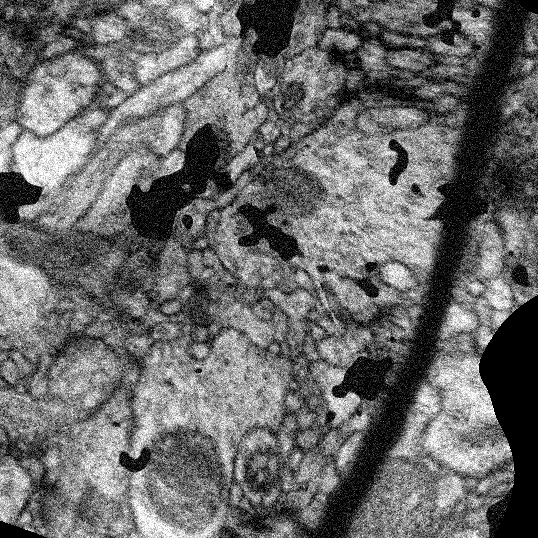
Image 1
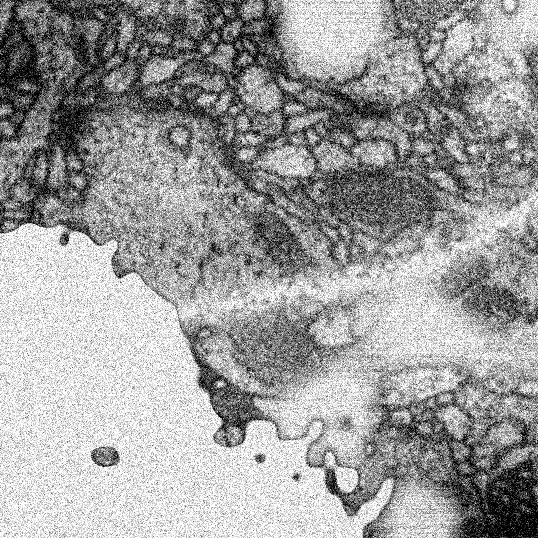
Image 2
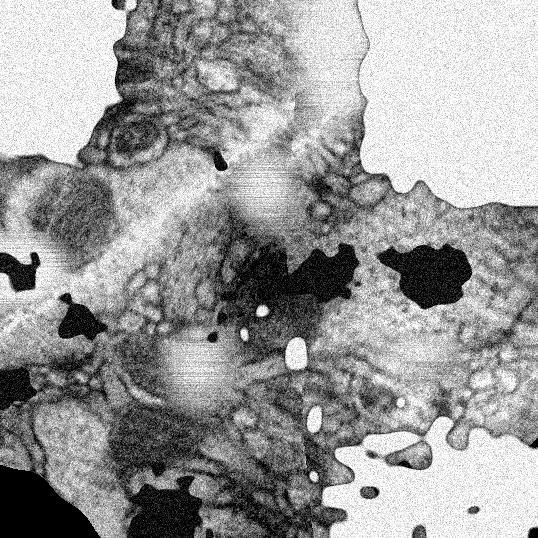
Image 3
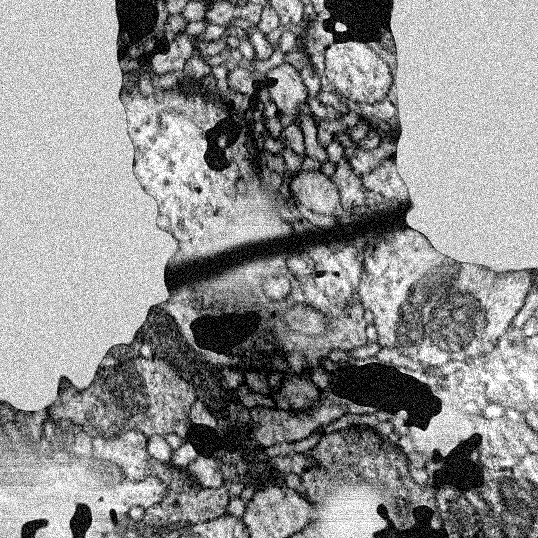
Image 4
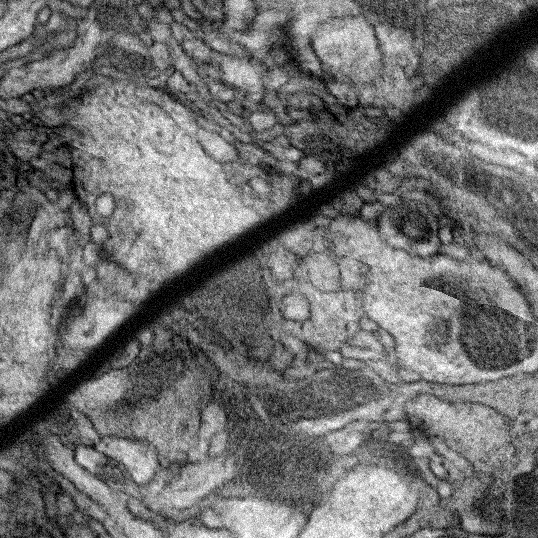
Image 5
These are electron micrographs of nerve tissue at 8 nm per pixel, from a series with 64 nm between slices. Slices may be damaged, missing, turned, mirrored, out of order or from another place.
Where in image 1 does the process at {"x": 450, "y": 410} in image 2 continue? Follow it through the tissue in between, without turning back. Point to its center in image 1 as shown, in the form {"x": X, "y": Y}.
{"x": 8, "y": 372}

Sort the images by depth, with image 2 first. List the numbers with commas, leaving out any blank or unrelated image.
2, 4, 5, 3, 1

